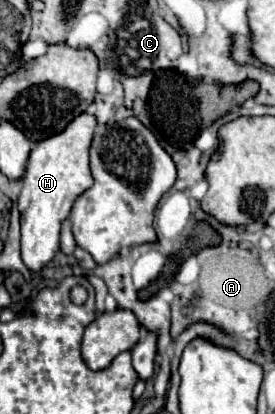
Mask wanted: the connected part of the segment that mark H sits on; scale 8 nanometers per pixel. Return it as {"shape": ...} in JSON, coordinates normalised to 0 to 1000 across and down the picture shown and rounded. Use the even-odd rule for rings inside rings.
{"shape":[[[302,271],[258,290],[229,319],[135,343],[135,353],[113,362],[84,454],[62,483],[76,517],[76,623],[105,652],[142,652],[178,628],[193,628],[215,604],[222,536],[251,522],[273,478],[338,449],[324,353],[345,304],[345,280]]]}

